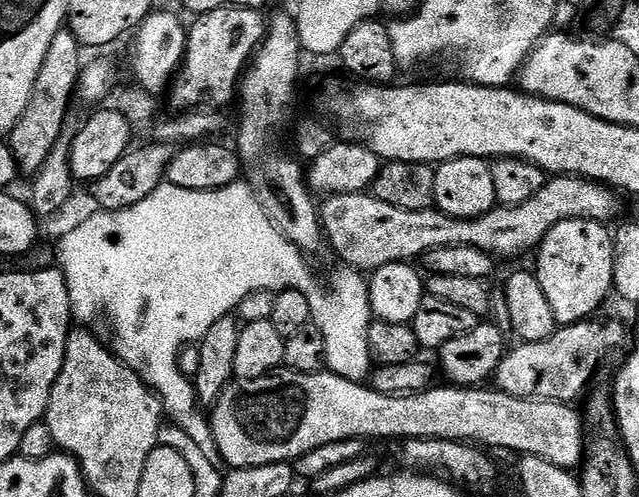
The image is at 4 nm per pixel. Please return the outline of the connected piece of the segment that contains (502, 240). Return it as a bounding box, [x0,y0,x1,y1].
[321,176,620,272]

